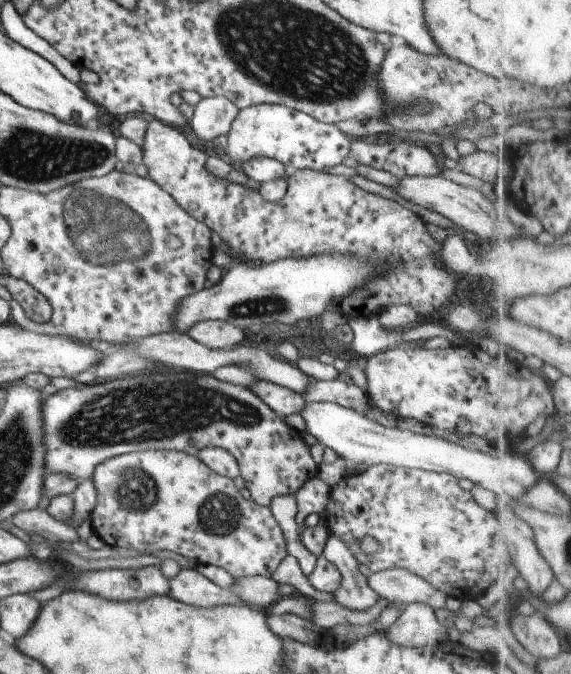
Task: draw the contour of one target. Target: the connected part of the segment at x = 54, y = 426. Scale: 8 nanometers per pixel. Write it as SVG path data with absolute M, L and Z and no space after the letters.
M155 370L147 371L141 375L128 375L127 377L118 377L117 379L107 379L98 381L96 379L83 381L76 388L65 388L65 390L56 391L50 396L42 398L39 404L39 415L41 418L41 443L44 449L44 472L46 475L64 475L75 481L79 485L83 480L89 479L97 464L108 460L109 458L134 451L178 451L187 455L196 457L197 452L206 447L216 447L225 450L233 456L238 467L238 476L245 483L245 489L250 495L250 500L255 505L269 507L271 500L277 496L292 494L297 491L307 480L315 478L317 467L310 458L309 447L304 443L302 435L294 429L287 427L255 394L252 394L247 388L236 386L231 383L216 380L212 375L193 373L192 371L182 370Z

